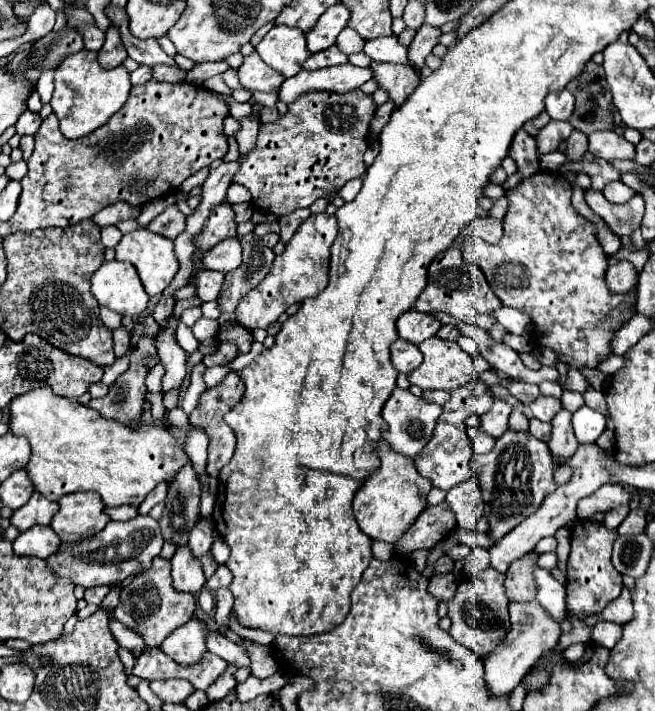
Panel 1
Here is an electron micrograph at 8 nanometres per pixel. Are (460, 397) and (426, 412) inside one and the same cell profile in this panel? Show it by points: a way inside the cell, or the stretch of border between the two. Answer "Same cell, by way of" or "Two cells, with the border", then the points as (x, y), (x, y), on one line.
Two cells, with the border (414, 459), (421, 455), (425, 446), (433, 437), (435, 426), (439, 416), (442, 414), (442, 406), (440, 404), (426, 401), (422, 397)

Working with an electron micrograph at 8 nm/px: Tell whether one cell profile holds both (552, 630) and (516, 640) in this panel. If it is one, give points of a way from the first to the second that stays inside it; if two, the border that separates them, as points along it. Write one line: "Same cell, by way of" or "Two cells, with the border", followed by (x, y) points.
Same cell, by way of (535, 631)

